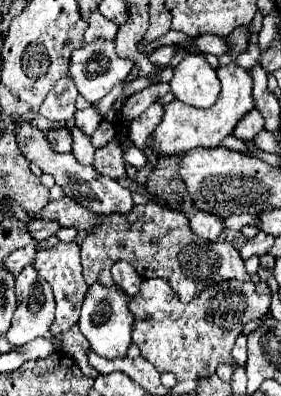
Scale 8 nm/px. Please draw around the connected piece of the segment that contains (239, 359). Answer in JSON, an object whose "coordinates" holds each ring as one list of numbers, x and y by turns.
{"coordinates":[[240,335,240,337,236,339,234,349,232,349,232,359,234,359,234,363,236,363,238,367,244,367,246,359,248,359,248,353,246,353,246,349,244,349,244,335]]}

